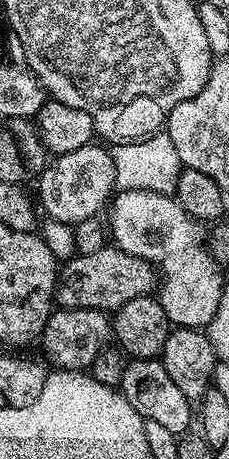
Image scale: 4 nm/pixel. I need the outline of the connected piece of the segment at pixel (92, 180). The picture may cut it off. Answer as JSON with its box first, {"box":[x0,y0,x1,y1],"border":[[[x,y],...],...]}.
{"box":[35,144,117,224],"border":[[[90,144],[83,148],[75,148],[75,152],[56,155],[36,179],[35,194],[39,199],[40,209],[45,209],[52,221],[68,224],[85,222],[88,218],[95,217],[104,204],[106,207],[107,201],[114,195],[117,180],[115,160],[104,145],[97,145],[101,144]]]}

